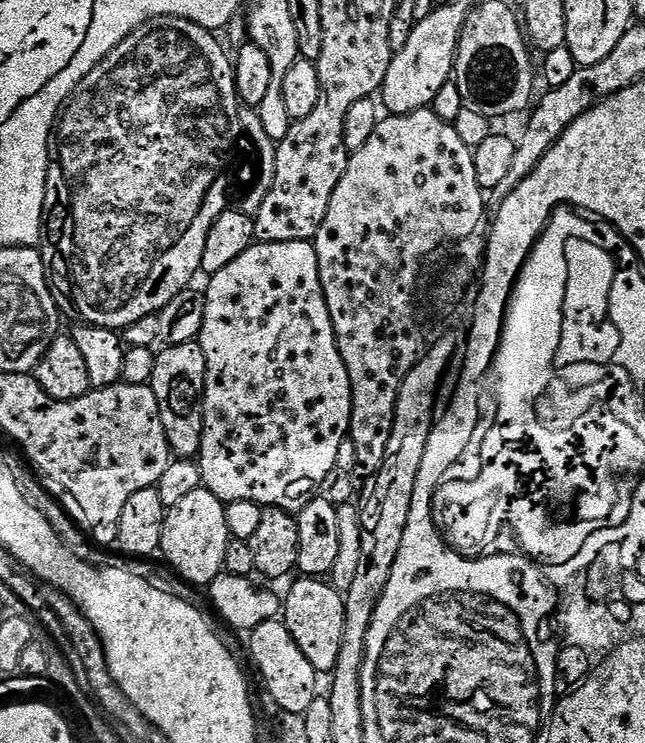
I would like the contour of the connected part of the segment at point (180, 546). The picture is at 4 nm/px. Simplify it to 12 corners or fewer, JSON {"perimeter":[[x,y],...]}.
{"perimeter":[[206,487],[167,509],[160,552],[192,584],[225,571],[226,506]]}

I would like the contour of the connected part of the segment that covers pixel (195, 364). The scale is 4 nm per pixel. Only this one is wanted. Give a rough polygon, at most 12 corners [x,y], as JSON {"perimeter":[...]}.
{"perimeter":[[168,346],[150,387],[168,447],[196,458],[204,429],[206,358]]}

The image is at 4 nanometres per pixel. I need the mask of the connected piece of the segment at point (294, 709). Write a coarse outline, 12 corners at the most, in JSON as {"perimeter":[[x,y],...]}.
{"perimeter":[[283,619],[251,629],[248,652],[281,713],[303,716],[318,674]]}

